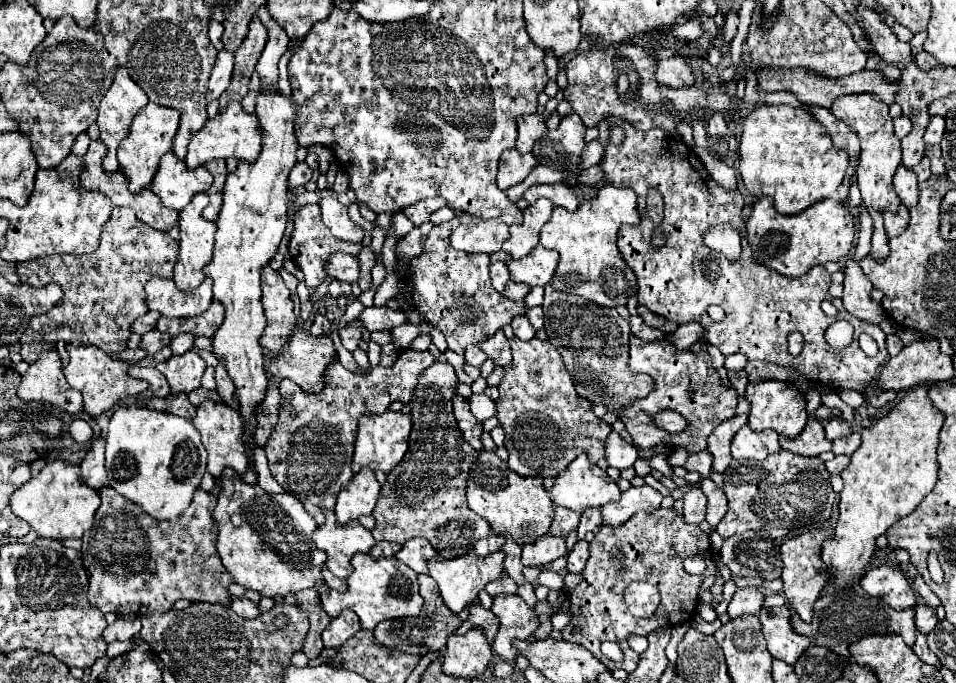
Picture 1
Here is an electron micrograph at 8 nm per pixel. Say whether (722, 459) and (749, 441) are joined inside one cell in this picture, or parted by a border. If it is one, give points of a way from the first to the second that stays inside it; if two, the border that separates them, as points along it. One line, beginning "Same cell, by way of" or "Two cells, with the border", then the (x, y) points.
Two cells, with the border (733, 459), (731, 453), (732, 440), (734, 439), (736, 432), (738, 432), (738, 430), (742, 428), (742, 426), (747, 425)

